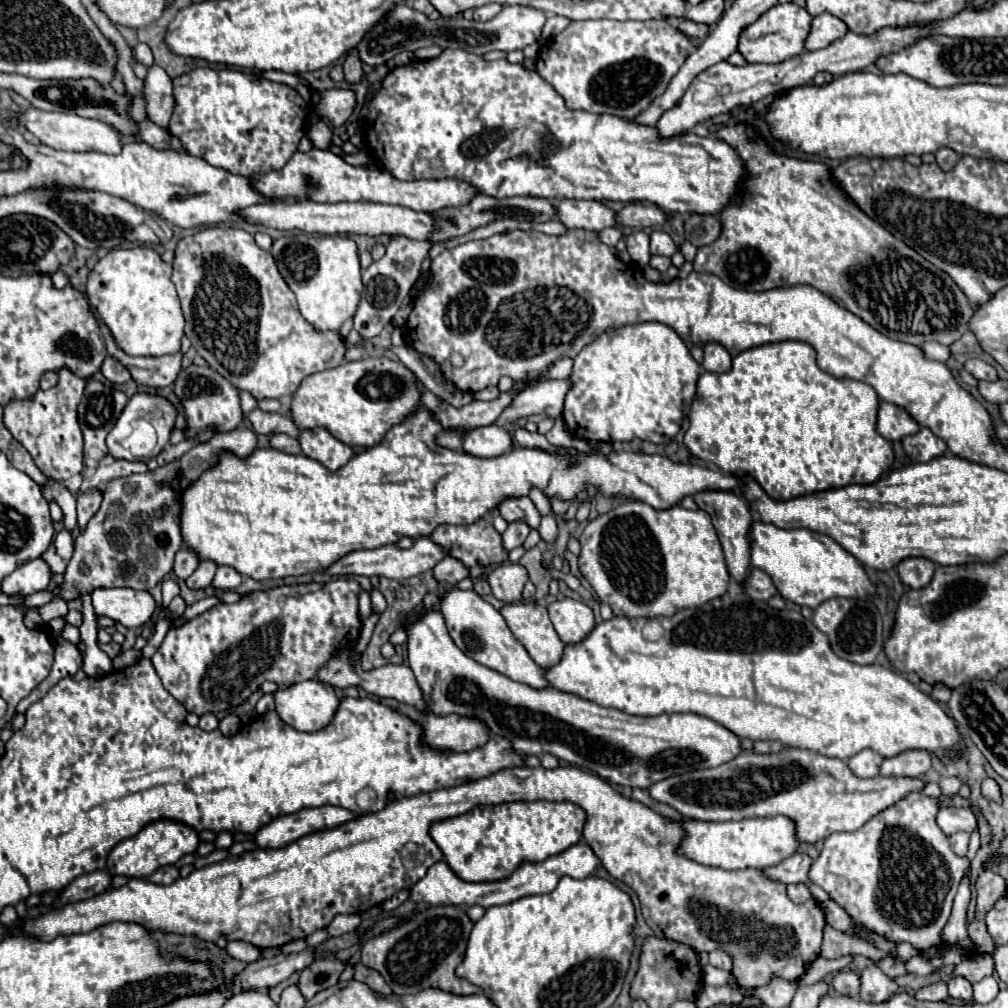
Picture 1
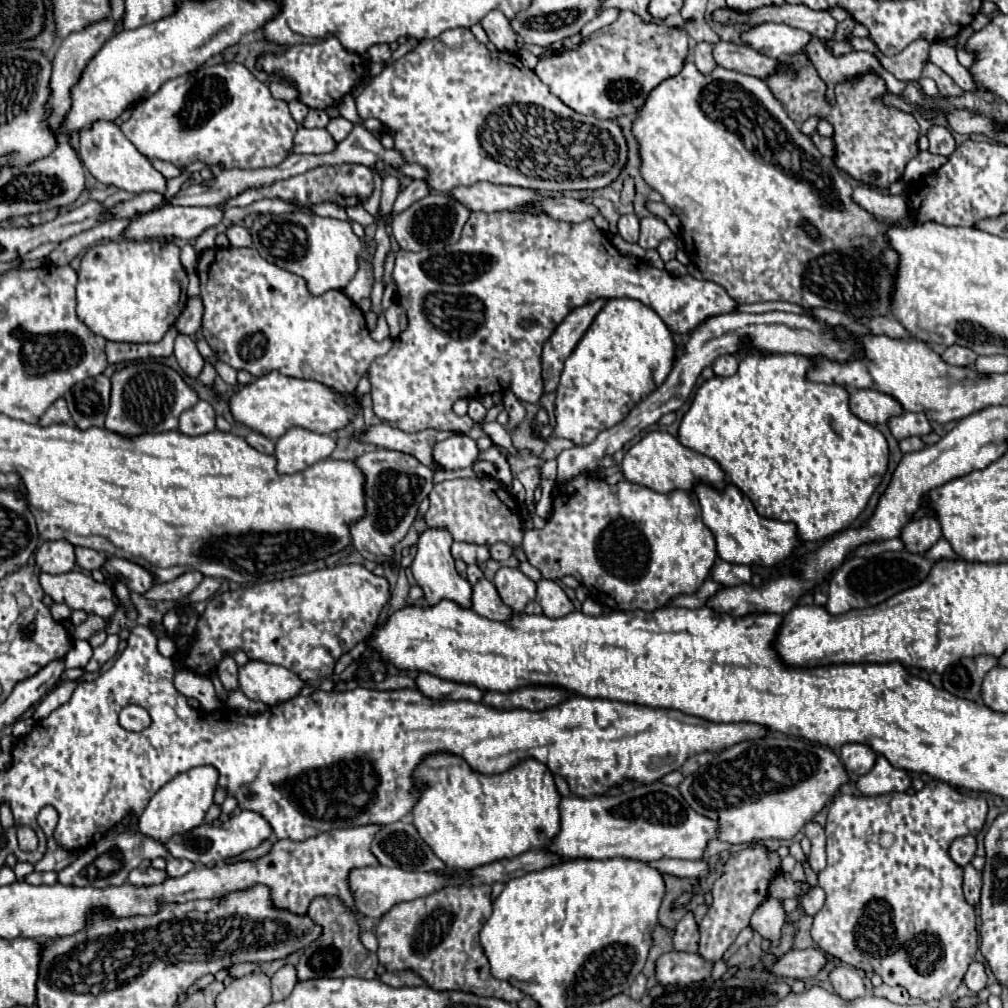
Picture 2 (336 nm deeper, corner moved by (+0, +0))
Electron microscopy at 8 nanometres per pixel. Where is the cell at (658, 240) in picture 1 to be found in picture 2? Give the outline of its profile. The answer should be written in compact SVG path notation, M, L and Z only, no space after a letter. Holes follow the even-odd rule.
M655 215L641 219L639 245L643 249L657 249L657 245L669 237L673 237L673 231L667 227L667 223L663 219L657 219Z

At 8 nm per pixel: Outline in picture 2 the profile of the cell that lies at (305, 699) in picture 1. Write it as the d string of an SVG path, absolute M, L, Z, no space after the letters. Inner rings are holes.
M249 661L239 669L239 685L249 699L273 706L297 697L307 683L281 665Z

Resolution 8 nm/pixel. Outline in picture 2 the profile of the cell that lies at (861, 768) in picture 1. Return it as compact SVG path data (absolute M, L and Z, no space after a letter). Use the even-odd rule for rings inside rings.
M847 743L841 749L841 761L847 767L847 771L855 777L869 773L871 767L875 765L875 759L877 759L877 753L869 745Z

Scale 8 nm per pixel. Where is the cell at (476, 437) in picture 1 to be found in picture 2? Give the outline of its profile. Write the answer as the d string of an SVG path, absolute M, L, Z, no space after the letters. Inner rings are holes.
M469 435L449 437L449 439L445 439L445 441L441 441L441 443L435 445L433 457L445 469L471 467L477 461L477 457L479 457L477 441L471 439Z

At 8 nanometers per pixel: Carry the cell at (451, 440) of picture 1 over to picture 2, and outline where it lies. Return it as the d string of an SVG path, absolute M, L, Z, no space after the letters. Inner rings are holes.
M375 449L371 453L365 453L357 457L357 465L365 475L367 513L359 523L351 527L355 549L369 561L395 565L395 545L401 543L403 537L409 533L421 501L431 493L433 471L417 463L413 455L389 449Z

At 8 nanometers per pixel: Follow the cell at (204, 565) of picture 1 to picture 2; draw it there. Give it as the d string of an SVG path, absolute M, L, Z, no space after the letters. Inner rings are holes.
M187 571L185 575L179 575L169 583L153 585L153 589L145 593L145 597L155 601L179 601L187 597L201 581L203 581L203 575L199 571Z

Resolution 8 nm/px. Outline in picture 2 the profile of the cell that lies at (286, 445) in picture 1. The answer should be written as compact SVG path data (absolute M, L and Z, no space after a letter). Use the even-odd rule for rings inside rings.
M251 431L251 433L247 435L247 443L249 443L253 449L261 451L261 453L273 455L273 451L275 451L275 443L273 443L269 437L265 437L265 435L257 433L257 431Z

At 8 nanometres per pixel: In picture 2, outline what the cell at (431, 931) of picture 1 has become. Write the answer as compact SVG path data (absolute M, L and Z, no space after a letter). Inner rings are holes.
M491 885L445 887L433 895L399 903L377 925L379 963L387 971L411 969L435 991L465 991L497 997L517 1005L525 995L489 973L489 961L479 945L479 931L491 915Z

